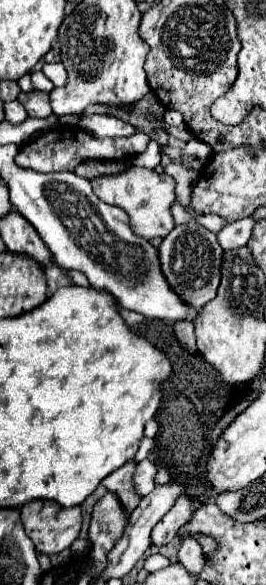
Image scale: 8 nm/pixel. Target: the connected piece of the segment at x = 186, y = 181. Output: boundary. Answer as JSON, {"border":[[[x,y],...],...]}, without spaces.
{"border":[[[169,163],[169,165],[165,165],[165,167],[163,167],[163,171],[175,179],[175,195],[177,195],[179,203],[181,203],[181,205],[191,213],[191,215],[199,217],[195,211],[191,211],[191,209],[189,209],[191,189],[193,189],[193,185],[197,183],[197,173],[195,173],[195,171],[185,169],[181,163]]]}

